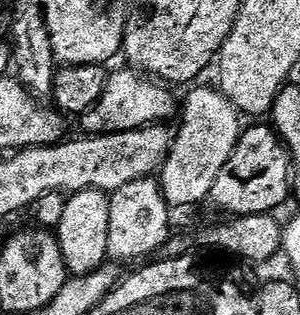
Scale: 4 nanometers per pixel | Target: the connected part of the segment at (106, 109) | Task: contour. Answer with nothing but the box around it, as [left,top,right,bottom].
[82,70,178,135]

